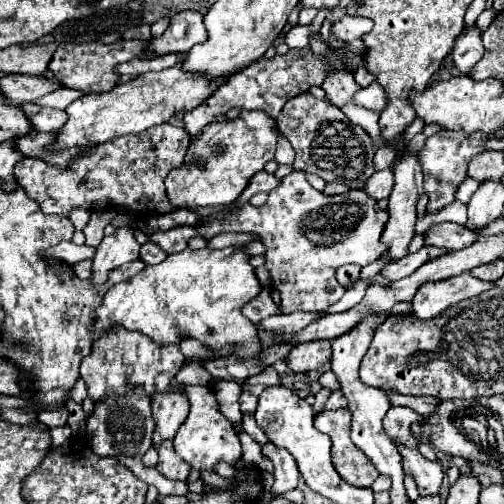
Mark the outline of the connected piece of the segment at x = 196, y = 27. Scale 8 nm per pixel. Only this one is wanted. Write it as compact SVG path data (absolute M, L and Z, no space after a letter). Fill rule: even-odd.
M183 11L171 17L167 31L149 41L149 49L157 55L183 51L187 53L193 45L203 43L207 39L207 29L203 25L203 15L197 11Z

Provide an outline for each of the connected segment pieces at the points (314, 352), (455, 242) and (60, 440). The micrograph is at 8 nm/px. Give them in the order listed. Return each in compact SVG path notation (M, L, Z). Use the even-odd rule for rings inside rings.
M309 341L307 345L295 345L287 357L289 369L319 369L331 359L329 341Z
M439 223L439 225L429 227L427 233L423 233L425 245L443 247L443 249L449 249L449 251L465 249L475 239L477 239L477 235L473 231L469 231L467 227L457 225L457 223Z
M66 424L61 427L51 428L50 435L52 438L53 447L59 447L63 445L66 441L71 439L72 431L70 427Z

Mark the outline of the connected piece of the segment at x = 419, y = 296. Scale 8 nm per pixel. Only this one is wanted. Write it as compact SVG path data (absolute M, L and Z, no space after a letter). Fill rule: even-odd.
M463 273L459 277L451 277L437 283L421 285L421 289L413 297L413 313L419 319L433 319L443 313L447 307L457 305L463 299L475 297L487 289L493 289L497 283L479 281L471 277L471 273Z

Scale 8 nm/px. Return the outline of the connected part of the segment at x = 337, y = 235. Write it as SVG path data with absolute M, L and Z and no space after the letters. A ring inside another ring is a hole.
M291 173L287 175L279 187L269 193L269 199L261 207L243 205L237 213L231 213L227 219L215 225L217 231L233 231L233 233L251 233L257 235L259 241L265 245L265 267L271 275L273 287L281 295L281 309L283 313L291 311L323 311L329 305L337 303L345 289L335 279L335 269L347 263L357 263L357 259L373 259L377 261L387 247L379 243L383 233L383 225L387 221L387 211L379 209L377 203L365 193L351 189L345 195L325 195L309 185L305 173Z

